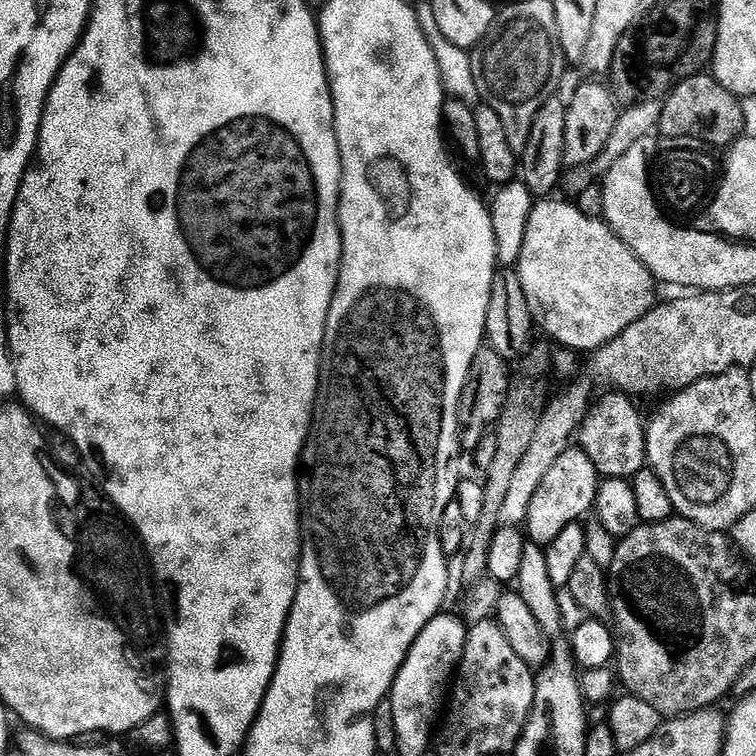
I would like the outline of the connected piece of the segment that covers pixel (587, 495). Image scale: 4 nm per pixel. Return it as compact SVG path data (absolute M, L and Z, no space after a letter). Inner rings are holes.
M569 447L550 466L546 478L542 478L542 486L534 493L534 499L530 501L530 510L526 521L526 536L531 543L547 546L566 530L566 526L583 521L587 512L591 513L594 508L598 487L598 473L594 462L579 447Z

